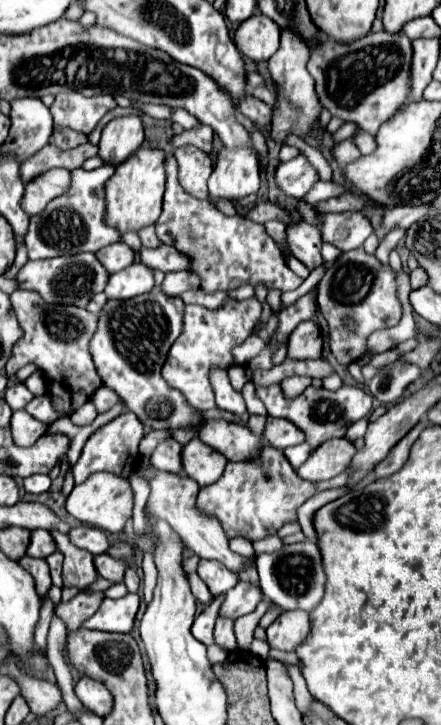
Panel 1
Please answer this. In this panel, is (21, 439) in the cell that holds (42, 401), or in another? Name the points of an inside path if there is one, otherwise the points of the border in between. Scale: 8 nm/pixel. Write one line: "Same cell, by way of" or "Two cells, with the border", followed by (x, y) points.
Two cells, with the border (24, 409), (26, 410), (26, 412), (28, 412), (28, 414), (34, 416), (34, 418), (37, 418), (42, 422), (48, 421)

